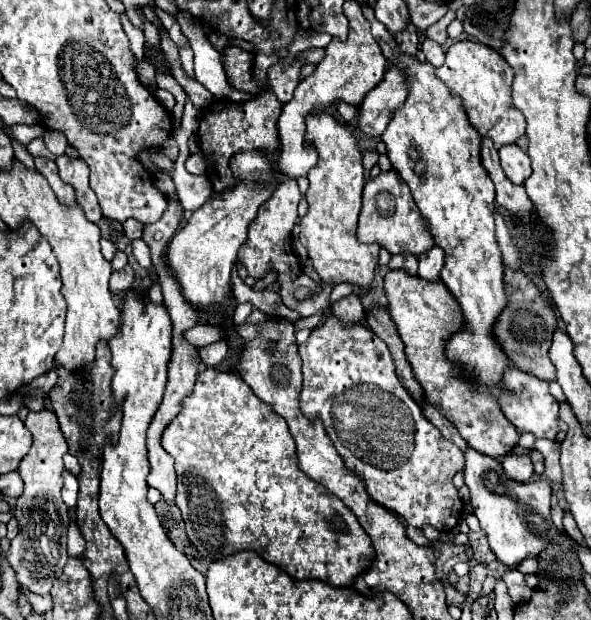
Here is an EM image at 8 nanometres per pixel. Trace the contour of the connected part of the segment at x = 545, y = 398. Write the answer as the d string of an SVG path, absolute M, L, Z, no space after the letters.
M512 367L504 373L504 387L514 391L514 397L504 395L498 399L498 403L500 403L502 413L508 417L508 421L516 427L516 431L518 433L532 433L534 437L540 437L540 439L554 439L558 433L558 427L556 427L558 401L550 395L548 383Z

